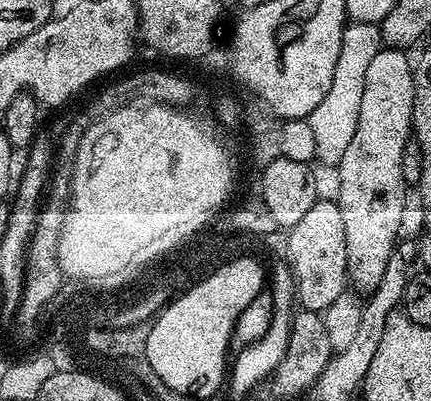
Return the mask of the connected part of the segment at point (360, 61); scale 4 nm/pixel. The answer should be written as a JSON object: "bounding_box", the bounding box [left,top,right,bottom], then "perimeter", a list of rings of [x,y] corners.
{"bounding_box":[306,23,380,167],"perimeter":[[[351,23],[344,28],[329,91],[325,91],[325,99],[321,99],[306,118],[313,129],[315,155],[320,162],[323,160],[325,164],[337,167],[341,159],[345,159],[345,150],[349,143],[353,143],[353,135],[357,131],[361,95],[365,91],[365,71],[369,71],[369,63],[373,63],[373,55],[377,55],[380,48],[379,31],[375,25]]]}

